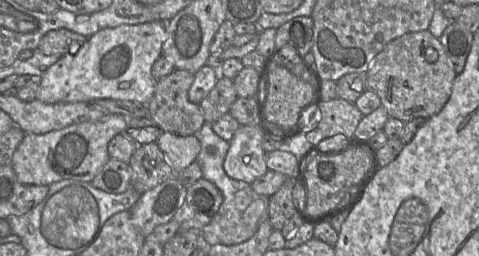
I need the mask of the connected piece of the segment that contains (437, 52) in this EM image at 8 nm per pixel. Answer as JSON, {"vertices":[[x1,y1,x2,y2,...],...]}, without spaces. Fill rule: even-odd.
{"vertices":[[429,30,408,33,389,42,366,74,368,89,378,95,389,117,403,123,438,114,449,100,457,76,440,40]]}

